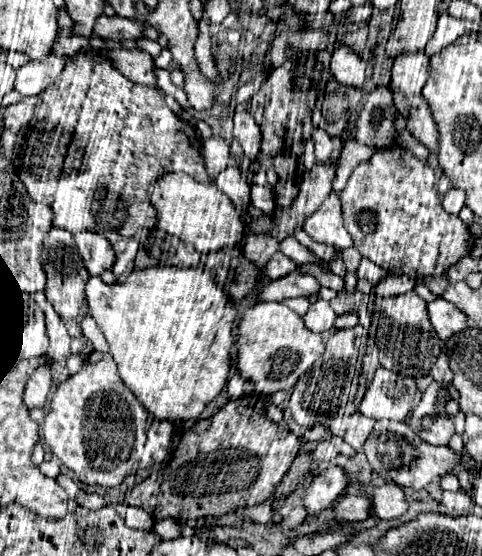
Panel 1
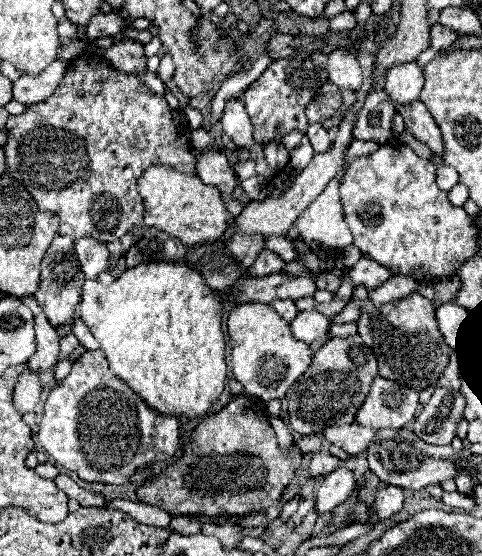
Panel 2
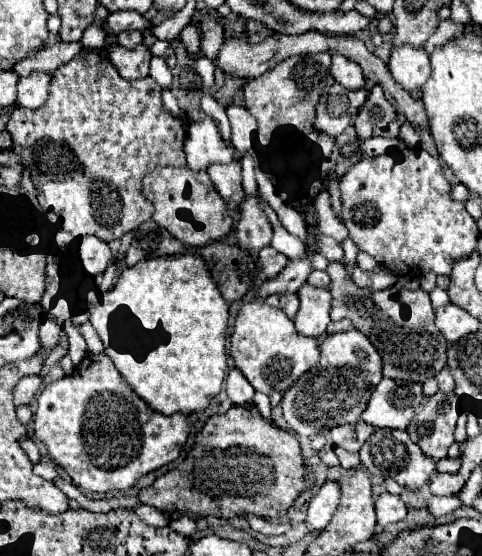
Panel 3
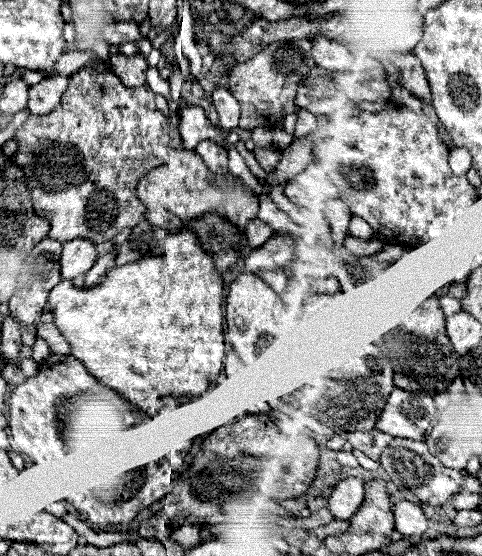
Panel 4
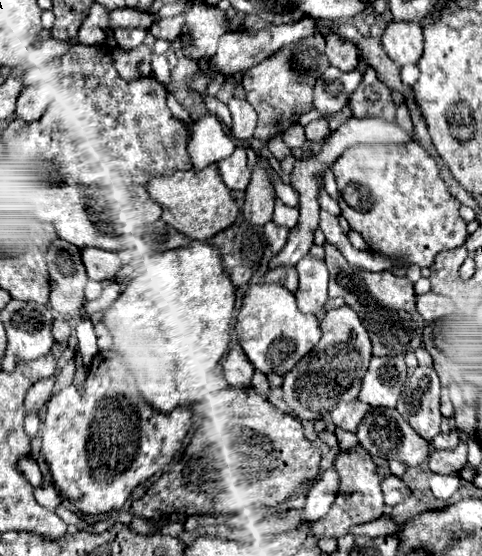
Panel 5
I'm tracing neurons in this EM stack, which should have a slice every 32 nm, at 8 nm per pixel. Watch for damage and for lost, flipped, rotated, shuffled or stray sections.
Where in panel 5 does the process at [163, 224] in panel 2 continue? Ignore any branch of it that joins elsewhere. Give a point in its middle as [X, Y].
[197, 204]

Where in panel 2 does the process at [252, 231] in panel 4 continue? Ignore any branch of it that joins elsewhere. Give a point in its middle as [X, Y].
[267, 263]

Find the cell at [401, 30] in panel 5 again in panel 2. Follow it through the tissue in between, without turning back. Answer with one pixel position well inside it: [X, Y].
[403, 85]

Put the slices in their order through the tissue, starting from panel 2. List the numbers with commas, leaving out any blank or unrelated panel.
2, 1, 4, 3, 5

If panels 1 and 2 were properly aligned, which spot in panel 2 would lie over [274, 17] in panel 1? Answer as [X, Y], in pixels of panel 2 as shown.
[270, 14]

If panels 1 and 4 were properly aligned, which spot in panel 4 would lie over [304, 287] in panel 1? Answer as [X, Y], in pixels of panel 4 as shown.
[280, 260]

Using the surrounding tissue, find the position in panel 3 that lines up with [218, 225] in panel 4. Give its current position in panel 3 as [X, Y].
[225, 253]

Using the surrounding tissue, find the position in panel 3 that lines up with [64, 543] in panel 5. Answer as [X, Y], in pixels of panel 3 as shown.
[64, 517]

